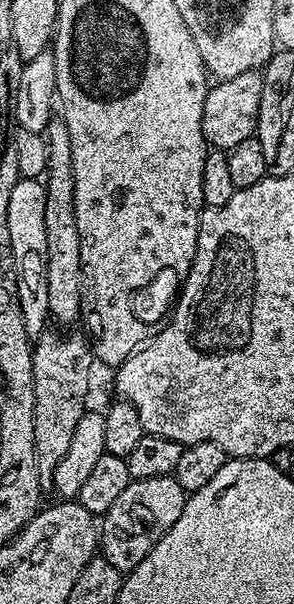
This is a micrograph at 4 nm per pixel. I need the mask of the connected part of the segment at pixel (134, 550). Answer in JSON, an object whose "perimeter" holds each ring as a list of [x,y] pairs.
{"perimeter":[[[173,475],[164,477],[148,477],[130,482],[128,489],[120,493],[120,497],[112,509],[108,509],[100,519],[100,555],[108,561],[108,565],[116,565],[116,569],[129,573],[152,553],[152,549],[180,521],[180,513],[184,513],[184,505],[188,492],[180,489]]]}

